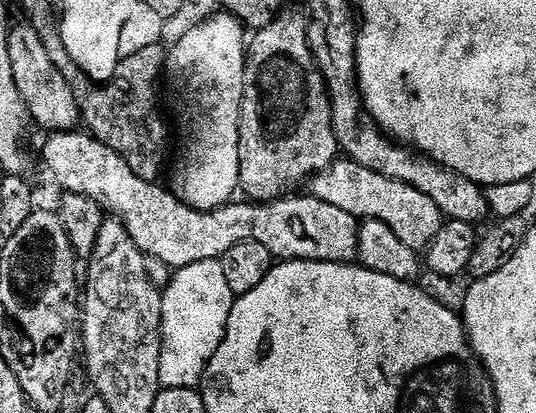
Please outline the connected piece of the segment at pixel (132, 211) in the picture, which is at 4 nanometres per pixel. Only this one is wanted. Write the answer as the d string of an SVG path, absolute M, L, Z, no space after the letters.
M71 130L68 132L56 132L47 135L46 140L46 168L54 175L56 183L62 187L63 193L72 192L74 194L87 195L88 198L95 199L102 209L109 210L128 230L128 234L132 234L132 240L136 242L136 246L141 252L146 253L147 257L158 258L161 262L166 263L171 270L177 270L184 266L192 266L192 262L204 262L205 260L221 260L224 254L228 254L228 250L232 250L232 246L240 246L240 242L260 242L260 246L264 246L270 252L271 257L277 258L279 261L288 260L323 260L324 262L332 262L333 264L349 264L357 261L358 258L358 229L360 221L358 217L348 214L348 210L340 210L337 206L332 206L332 202L324 202L320 198L316 198L313 194L306 196L294 196L298 194L290 194L285 198L275 198L269 202L245 202L246 204L238 204L239 202L231 202L222 208L217 208L211 212L201 212L195 208L190 208L187 204L183 204L169 187L161 188L158 182L151 182L145 175L135 172L132 166L128 166L128 162L124 162L122 152L118 148L109 148L104 146L104 142L95 140L93 135L87 134L82 130Z

